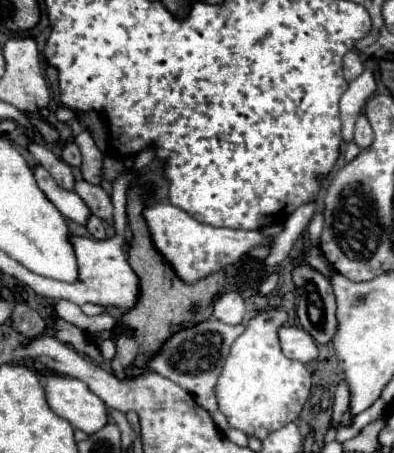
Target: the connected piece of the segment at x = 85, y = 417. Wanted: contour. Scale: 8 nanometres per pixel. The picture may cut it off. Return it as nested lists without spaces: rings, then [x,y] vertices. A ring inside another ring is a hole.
[[[50,375],[46,381],[46,399],[56,415],[88,435],[96,433],[108,423],[108,409],[104,401],[80,379]]]

